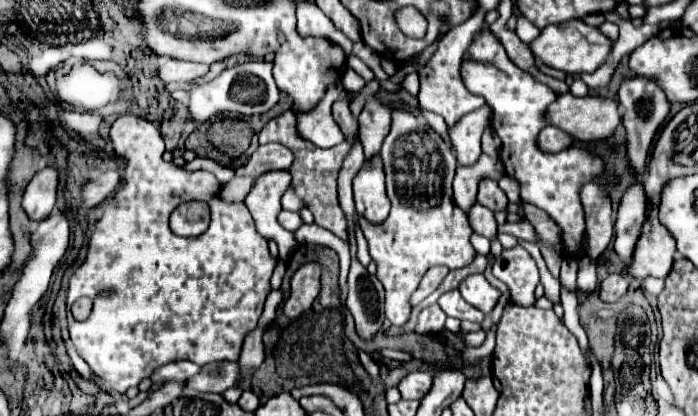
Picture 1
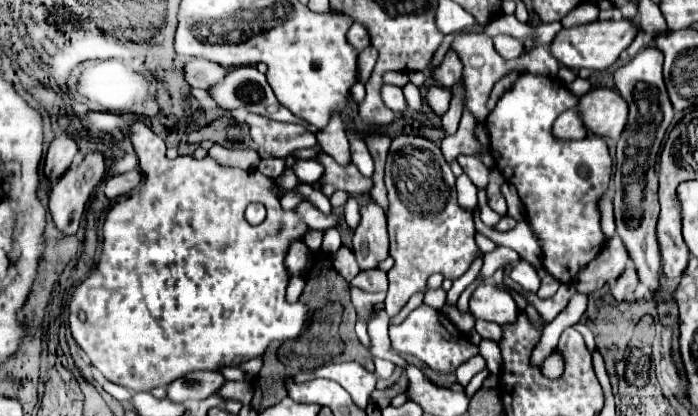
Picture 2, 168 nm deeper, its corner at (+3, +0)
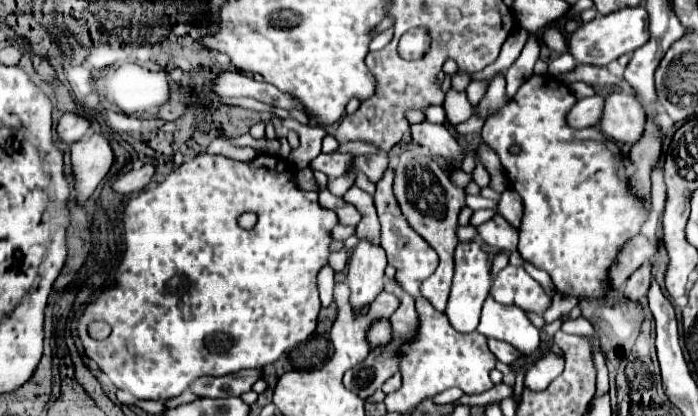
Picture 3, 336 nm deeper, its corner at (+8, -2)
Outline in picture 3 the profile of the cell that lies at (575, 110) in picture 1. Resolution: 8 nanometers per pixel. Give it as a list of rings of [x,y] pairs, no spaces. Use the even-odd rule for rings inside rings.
[[[613,92],[605,98],[605,108],[601,114],[601,132],[605,136],[621,144],[633,144],[641,138],[643,124],[645,112],[635,96],[627,92]]]

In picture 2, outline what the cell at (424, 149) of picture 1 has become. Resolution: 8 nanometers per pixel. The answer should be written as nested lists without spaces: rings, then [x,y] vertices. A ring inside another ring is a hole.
[[[396,136],[388,152],[384,180],[390,200],[390,256],[396,260],[394,268],[388,272],[390,288],[384,310],[388,316],[394,316],[416,292],[424,292],[428,306],[442,310],[446,304],[446,290],[426,288],[428,276],[440,272],[444,278],[456,280],[478,256],[472,212],[458,204],[456,176],[444,160],[440,146],[434,142],[422,136]]]

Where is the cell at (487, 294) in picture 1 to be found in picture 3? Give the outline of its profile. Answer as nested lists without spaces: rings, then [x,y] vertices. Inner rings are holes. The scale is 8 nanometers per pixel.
[[[487,296],[477,332],[513,344],[525,354],[533,354],[539,346],[539,330],[529,322],[525,312],[517,306],[505,306]]]

